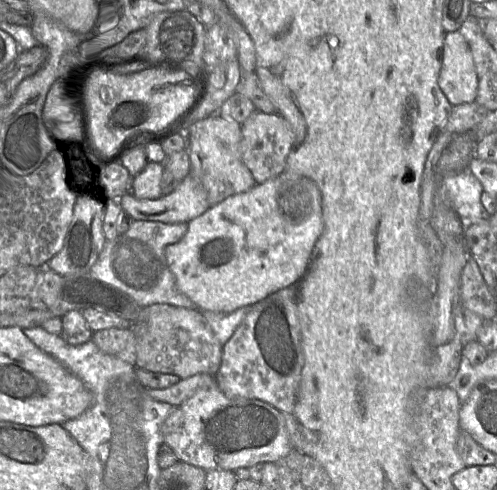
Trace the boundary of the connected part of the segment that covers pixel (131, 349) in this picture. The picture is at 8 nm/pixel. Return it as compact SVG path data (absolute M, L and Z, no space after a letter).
M109 328L93 333L92 341L104 353L136 366L136 337L132 328Z

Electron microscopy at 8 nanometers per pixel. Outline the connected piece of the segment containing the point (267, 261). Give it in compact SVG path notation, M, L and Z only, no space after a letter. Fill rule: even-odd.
M284 171L246 192L227 197L191 220L182 239L165 248L165 257L178 290L199 310L230 313L294 285L305 273L323 229L322 196L317 184L305 176Z

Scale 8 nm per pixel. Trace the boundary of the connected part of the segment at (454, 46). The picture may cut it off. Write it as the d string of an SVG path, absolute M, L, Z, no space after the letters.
M458 30L445 33L438 85L452 106L475 102L476 68L469 44Z

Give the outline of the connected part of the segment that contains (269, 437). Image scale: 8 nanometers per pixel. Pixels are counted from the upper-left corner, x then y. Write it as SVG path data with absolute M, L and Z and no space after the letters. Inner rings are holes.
M215 378L175 406L163 422L161 434L163 443L170 446L179 461L206 472L236 471L257 463L275 463L293 450L283 412L262 400L228 398L219 389Z

